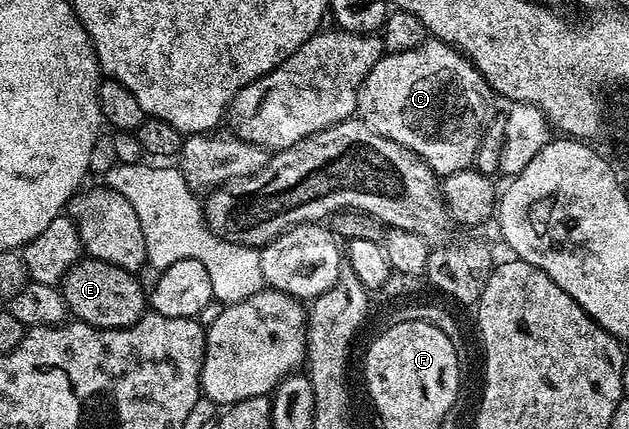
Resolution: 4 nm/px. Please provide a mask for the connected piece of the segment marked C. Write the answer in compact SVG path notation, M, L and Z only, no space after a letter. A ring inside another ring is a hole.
M427 38L415 46L415 50L382 55L381 60L371 66L371 74L367 74L359 90L356 115L368 128L375 130L375 134L410 148L438 177L444 178L470 167L476 161L481 137L485 135L490 119L489 100L485 92L487 85L484 78L465 56L450 44Z

